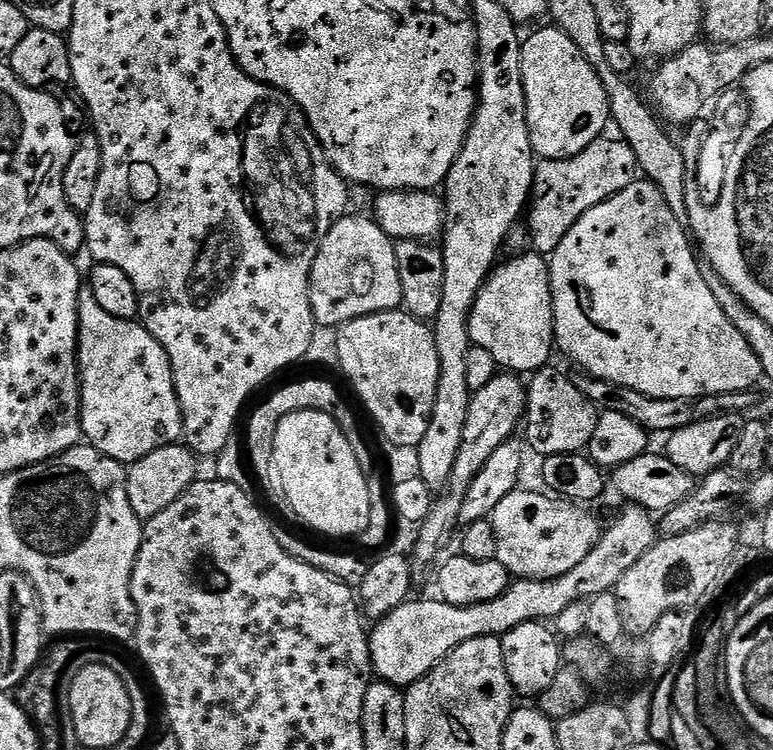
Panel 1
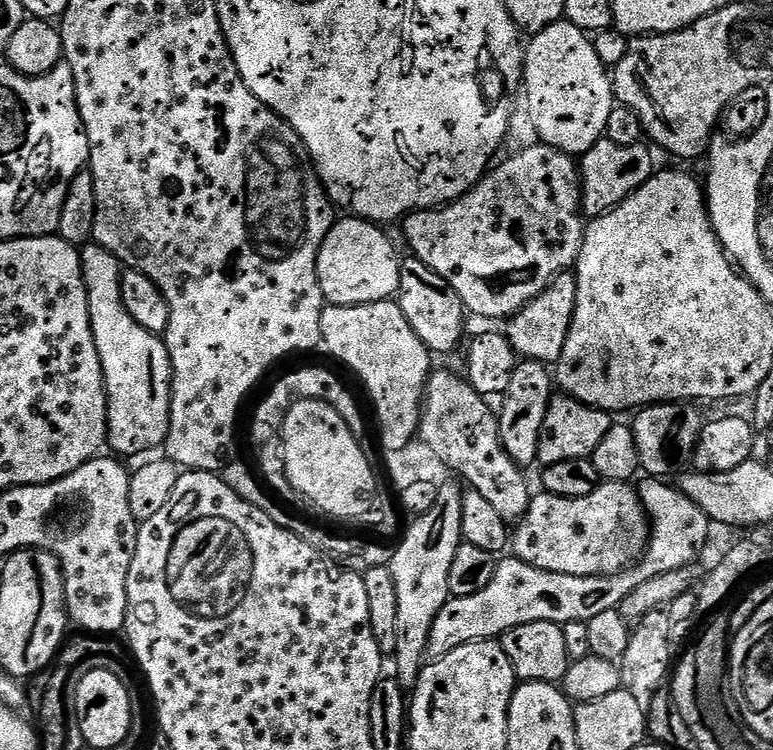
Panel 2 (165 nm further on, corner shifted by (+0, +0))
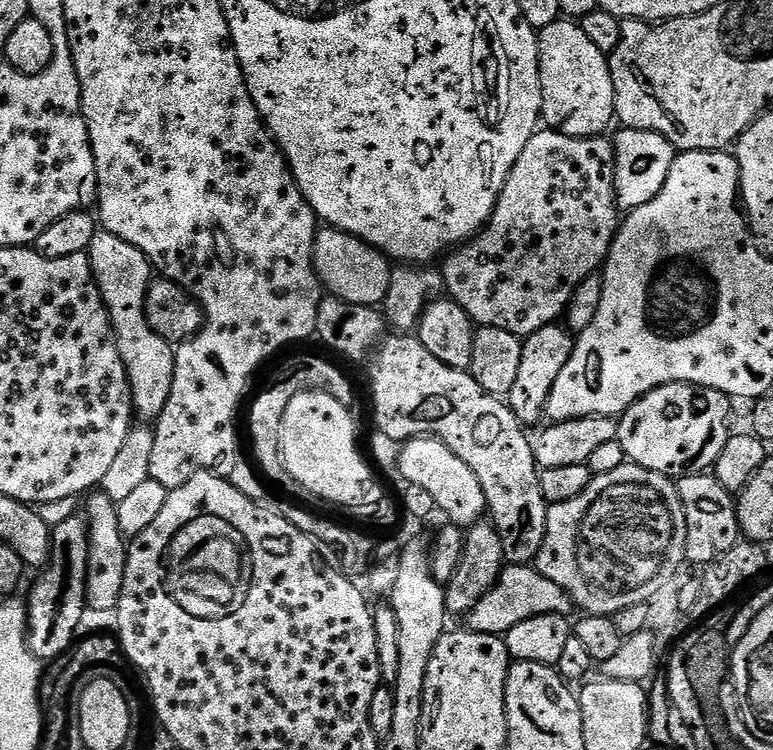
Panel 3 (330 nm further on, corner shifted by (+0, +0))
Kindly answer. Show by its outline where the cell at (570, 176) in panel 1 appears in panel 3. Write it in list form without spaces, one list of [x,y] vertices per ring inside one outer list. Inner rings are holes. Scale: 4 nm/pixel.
[[[621,127],[620,133],[614,136],[614,190],[616,191],[617,209],[625,213],[633,212],[638,206],[646,206],[650,198],[658,195],[658,190],[666,186],[666,178],[670,175],[670,166],[674,166],[674,158],[678,150],[667,138],[650,130]]]

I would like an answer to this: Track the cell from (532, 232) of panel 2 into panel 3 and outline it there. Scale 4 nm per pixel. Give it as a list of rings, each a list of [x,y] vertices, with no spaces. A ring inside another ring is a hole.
[[[537,130],[530,138],[530,142],[526,142],[526,150],[522,150],[514,170],[510,170],[488,225],[478,235],[473,236],[467,244],[461,244],[443,261],[445,264],[444,268],[442,267],[442,275],[447,295],[463,306],[473,324],[481,328],[510,330],[510,334],[523,338],[534,334],[534,330],[542,330],[542,326],[557,323],[567,313],[568,305],[572,302],[572,295],[578,290],[580,283],[588,276],[601,271],[604,261],[608,258],[612,239],[616,237],[616,230],[620,227],[622,216],[616,206],[616,191],[614,190],[615,165],[612,140],[603,135],[567,136],[551,130]]]

